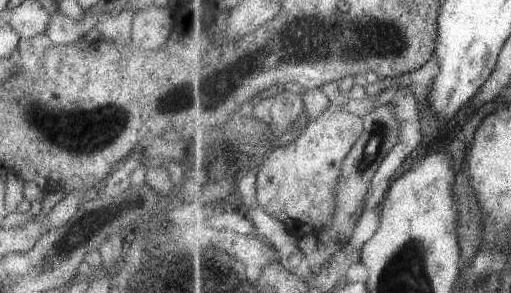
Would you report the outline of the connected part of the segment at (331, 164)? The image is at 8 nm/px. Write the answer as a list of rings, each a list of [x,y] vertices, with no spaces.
[[[330,108],[314,121],[309,122],[296,139],[286,146],[270,151],[257,173],[256,188],[259,205],[263,206],[272,217],[280,219],[280,221],[284,221],[284,217],[287,215],[290,221],[286,225],[288,225],[288,231],[294,237],[301,238],[303,235],[318,237],[333,217],[337,203],[335,189],[343,172],[344,160],[355,147],[356,141],[360,139],[364,126],[363,117],[341,111],[338,108]]]

